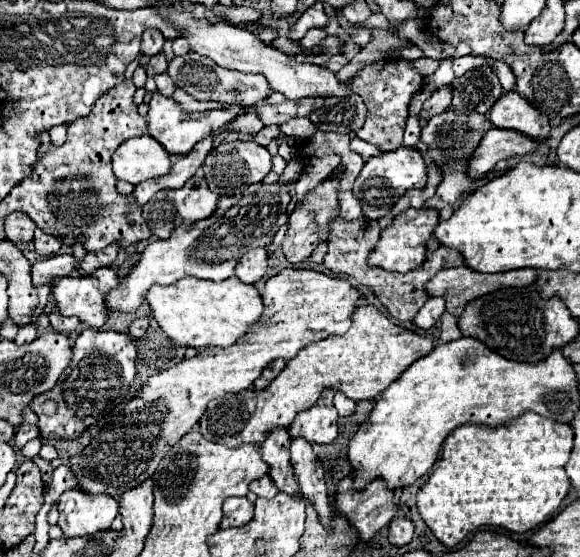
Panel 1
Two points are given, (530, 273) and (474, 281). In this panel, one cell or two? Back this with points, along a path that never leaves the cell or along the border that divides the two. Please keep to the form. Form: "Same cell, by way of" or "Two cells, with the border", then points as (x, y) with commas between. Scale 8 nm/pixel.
Same cell, by way of (502, 280)

